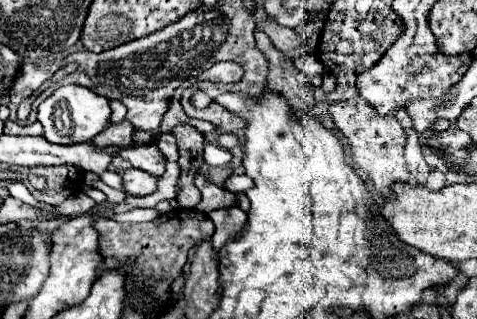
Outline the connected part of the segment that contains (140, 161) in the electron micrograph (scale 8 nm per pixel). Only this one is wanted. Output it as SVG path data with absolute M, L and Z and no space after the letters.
M145 144L139 148L125 148L119 152L123 160L127 160L133 168L145 170L151 176L161 176L165 172L165 156L155 144Z

